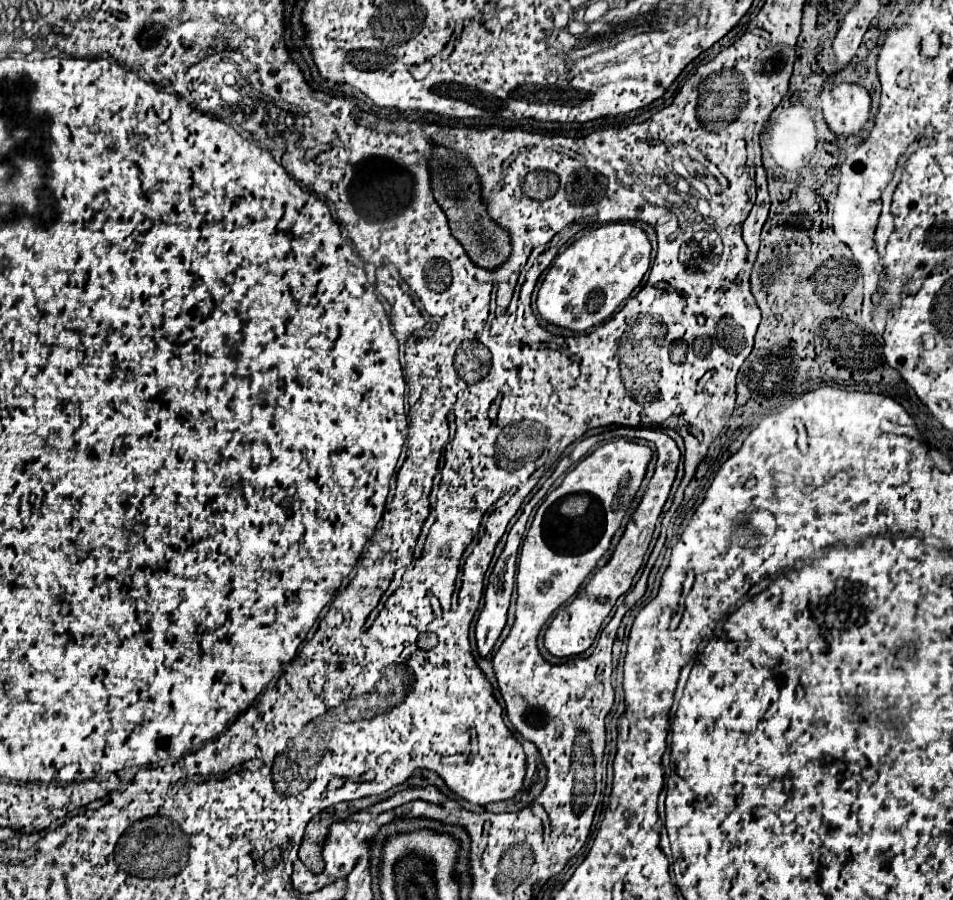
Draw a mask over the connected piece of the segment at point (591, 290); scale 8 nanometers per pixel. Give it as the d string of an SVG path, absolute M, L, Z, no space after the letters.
M608 223L560 253L548 269L544 283L538 291L538 313L544 321L570 329L588 331L610 319L622 301L640 285L650 265L650 243L646 233L634 223Z

